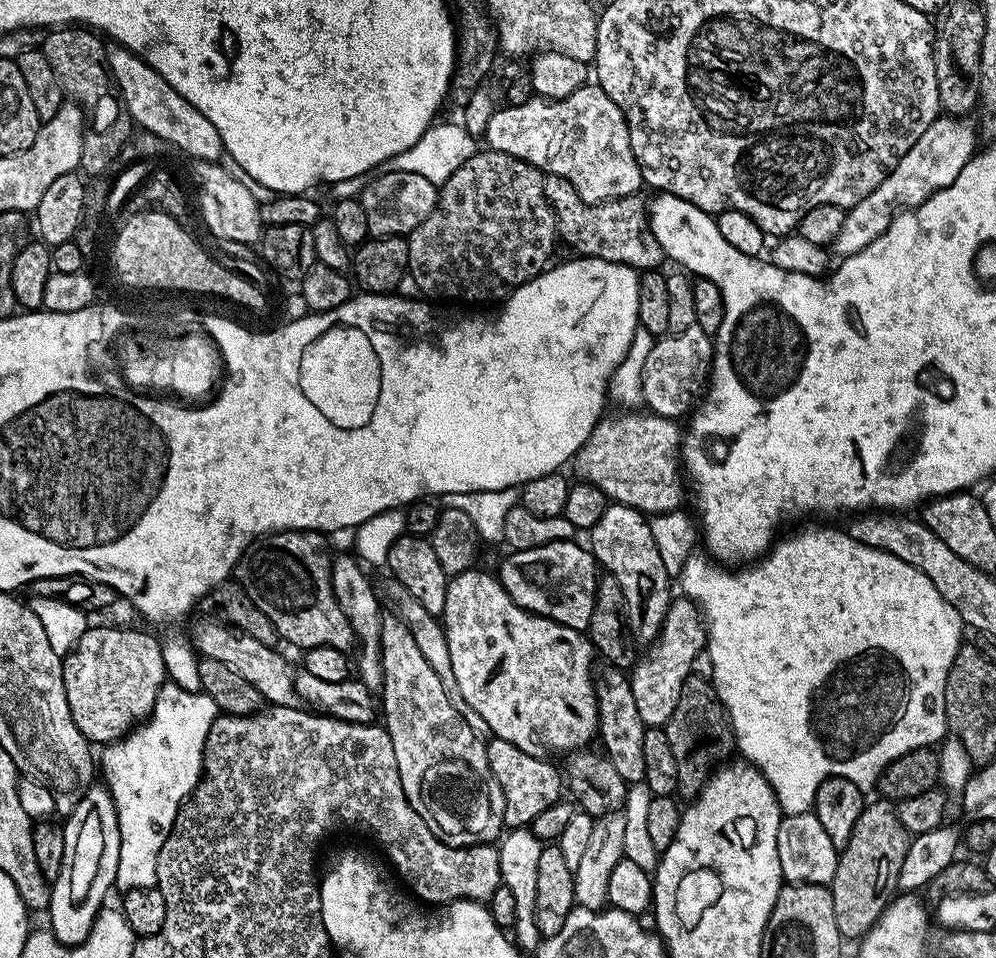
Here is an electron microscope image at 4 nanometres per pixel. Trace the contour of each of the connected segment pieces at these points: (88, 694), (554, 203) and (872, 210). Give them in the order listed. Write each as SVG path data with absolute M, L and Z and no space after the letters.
M88 626L85 632L69 651L63 657L64 662L64 685L66 686L66 702L70 706L70 718L74 718L74 726L78 726L78 730L86 737L89 745L107 746L115 744L118 740L123 740L133 728L137 727L141 722L147 721L148 716L152 712L154 702L158 698L160 688L166 682L166 673L164 670L164 649L161 641L156 641L148 632L139 632L136 628L94 628Z
M545 175L544 193L552 207L552 213L556 215L556 230L559 239L563 243L565 240L573 248L573 253L602 258L606 262L628 264L637 270L656 270L661 267L660 263L665 263L666 257L662 246L658 246L654 234L648 228L648 210L645 201L640 201L639 195L623 196L601 204L585 204L583 200L578 198L574 186L570 186L570 182L566 182L566 178L550 175Z
M939 116L933 121L918 141L910 146L910 150L899 159L894 170L873 190L862 198L844 214L842 228L834 243L837 257L852 256L862 250L878 234L882 234L890 226L892 217L899 211L916 208L926 198L932 196L939 189L952 185L962 168L977 151L978 130L967 119L949 116Z

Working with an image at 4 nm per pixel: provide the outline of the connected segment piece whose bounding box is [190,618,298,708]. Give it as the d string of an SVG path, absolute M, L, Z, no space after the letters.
M200 618L193 626L190 640L198 649L200 656L214 658L217 662L230 666L234 674L246 678L246 682L250 682L250 686L258 690L261 701L281 708L291 708L297 703L294 668L288 665L288 660L282 653L275 652L277 649L273 645L258 642L258 638L250 638L250 634L242 630L207 618Z

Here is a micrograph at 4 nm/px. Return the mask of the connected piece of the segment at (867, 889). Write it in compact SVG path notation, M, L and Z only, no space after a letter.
M876 798L876 801L865 803L858 822L854 822L854 830L850 834L850 842L839 849L840 861L838 870L834 874L830 885L834 898L834 922L838 922L838 930L845 941L859 941L868 935L868 932L876 924L878 918L884 913L899 882L899 870L902 868L903 858L906 857L910 833L904 829L902 822L898 822L896 809L889 801Z

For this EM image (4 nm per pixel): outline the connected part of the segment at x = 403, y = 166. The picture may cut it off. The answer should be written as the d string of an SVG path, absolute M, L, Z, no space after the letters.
M479 88L473 91L467 103L463 105L462 112L464 112L466 129L452 122L433 123L414 146L410 146L410 149L403 151L402 154L395 155L394 158L380 164L379 173L416 173L437 186L444 184L463 162L468 161L476 154L478 145L476 145L472 135L478 138L484 134L485 128L489 125L489 120L496 109L495 102L492 102L491 96L485 90Z

